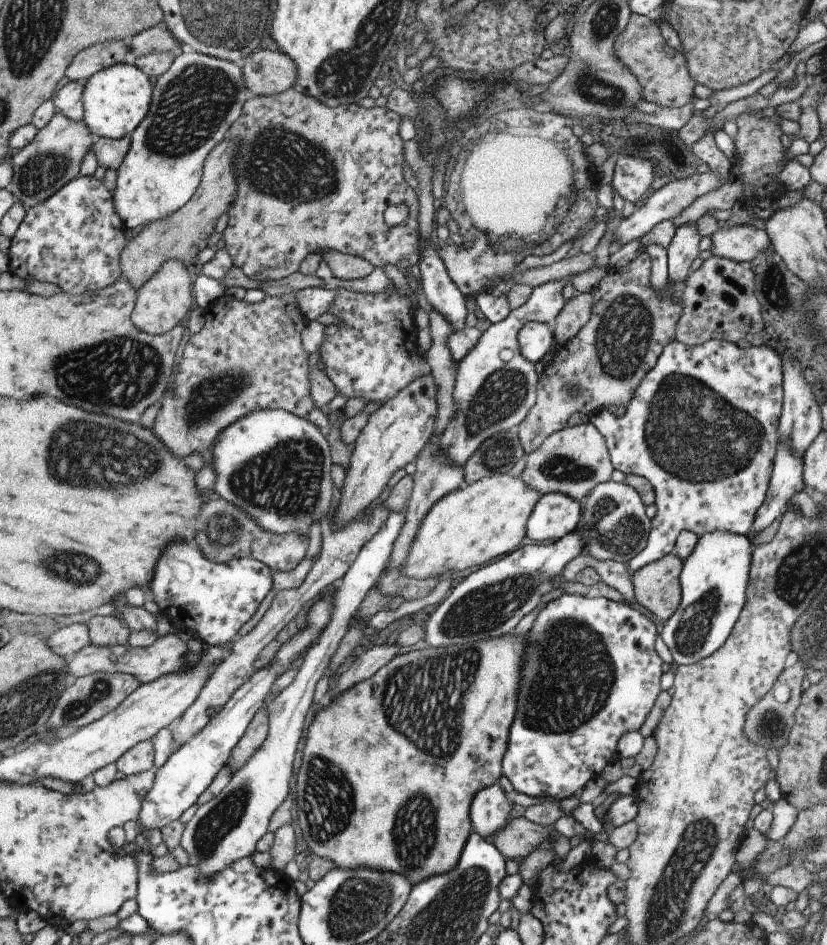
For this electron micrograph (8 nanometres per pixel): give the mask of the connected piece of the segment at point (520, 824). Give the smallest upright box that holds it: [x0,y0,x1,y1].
[493,816,553,860]

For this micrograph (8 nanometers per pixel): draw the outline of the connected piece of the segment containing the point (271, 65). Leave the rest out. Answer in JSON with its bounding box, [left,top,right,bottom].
[241,49,297,95]

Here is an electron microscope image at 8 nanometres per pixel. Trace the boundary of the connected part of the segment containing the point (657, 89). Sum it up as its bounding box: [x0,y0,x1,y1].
[614,13,697,109]

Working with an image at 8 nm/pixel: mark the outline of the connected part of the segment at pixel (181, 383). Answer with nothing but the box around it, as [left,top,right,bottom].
[151,291,317,459]

